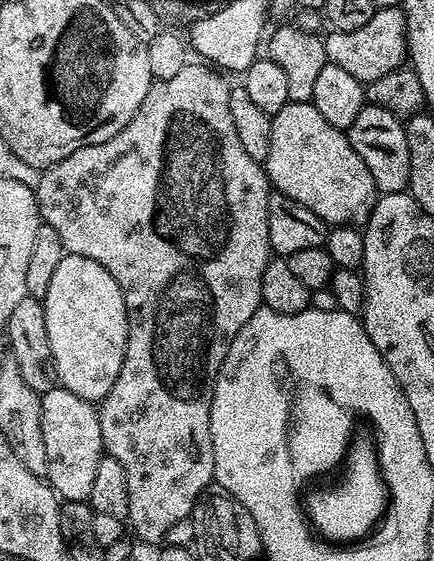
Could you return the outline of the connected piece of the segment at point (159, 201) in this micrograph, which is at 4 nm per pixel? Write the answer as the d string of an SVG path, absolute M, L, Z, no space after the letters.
M190 61L184 66L182 73L177 73L175 77L155 80L152 88L146 93L146 101L138 105L138 113L130 117L123 129L106 141L74 149L70 157L58 161L53 167L43 168L41 175L44 176L34 183L40 218L50 225L50 229L58 232L65 252L69 255L90 257L90 261L98 261L98 265L102 265L102 269L106 269L106 273L110 273L110 277L118 281L118 289L122 289L122 297L126 301L128 340L122 369L114 385L110 385L110 393L106 393L106 397L100 400L98 410L105 452L122 465L125 473L126 489L129 493L127 526L131 534L144 543L163 544L169 530L178 521L189 518L200 496L213 486L214 445L210 433L212 387L216 383L216 375L220 372L220 366L234 337L262 306L262 273L266 273L266 265L274 255L266 225L270 194L268 172L261 163L254 161L254 157L249 157L245 147L238 142L238 133L234 130L234 117L230 117L230 83L223 77L225 78L219 70L203 62Z

